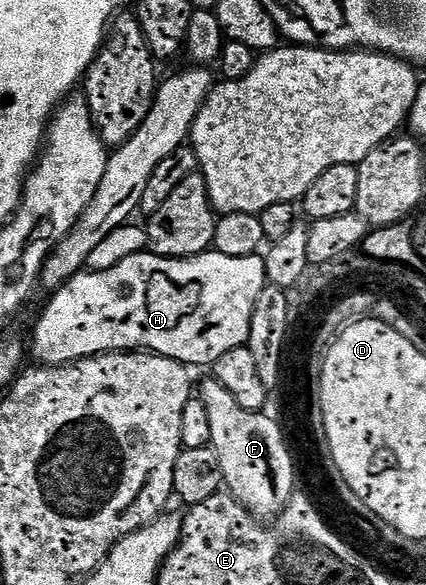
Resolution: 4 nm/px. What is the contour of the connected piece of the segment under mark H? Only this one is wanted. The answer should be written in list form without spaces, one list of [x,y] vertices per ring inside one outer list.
[[[142,251],[115,263],[103,271],[82,271],[70,277],[64,285],[52,290],[45,310],[33,325],[29,349],[38,366],[71,365],[85,357],[101,353],[144,351],[158,353],[180,361],[186,367],[212,366],[227,351],[240,349],[249,340],[249,325],[257,298],[266,288],[265,258],[232,257],[216,251],[206,251],[198,257],[159,257],[152,251]]]

